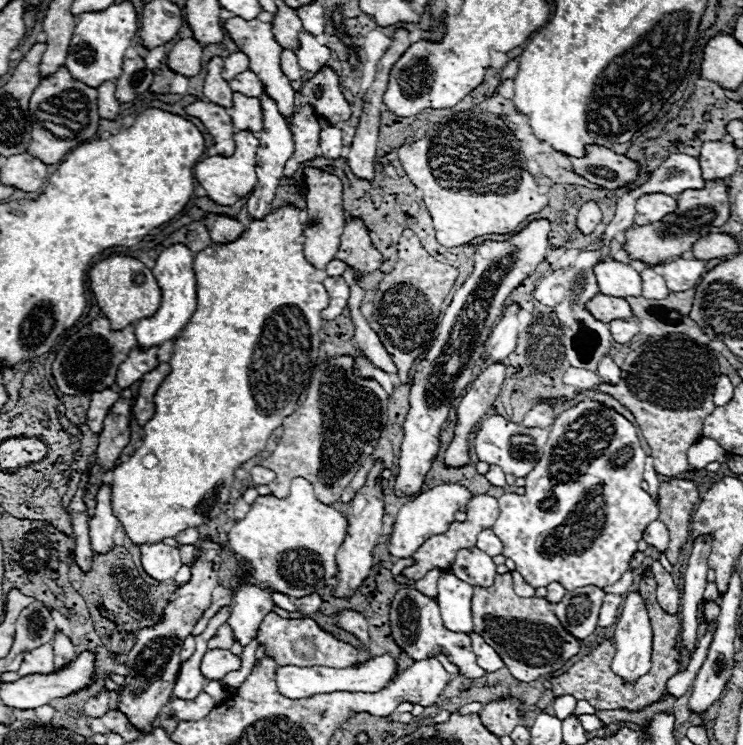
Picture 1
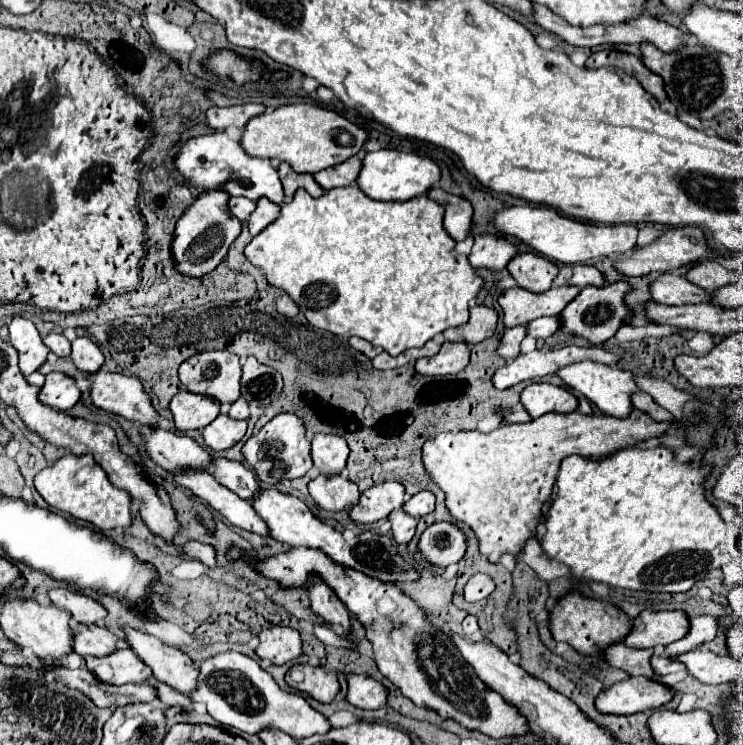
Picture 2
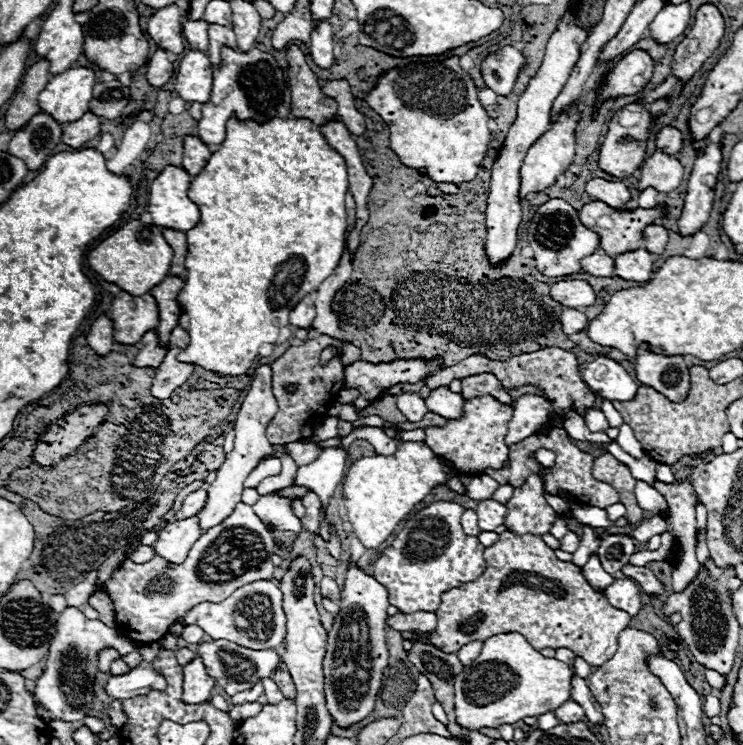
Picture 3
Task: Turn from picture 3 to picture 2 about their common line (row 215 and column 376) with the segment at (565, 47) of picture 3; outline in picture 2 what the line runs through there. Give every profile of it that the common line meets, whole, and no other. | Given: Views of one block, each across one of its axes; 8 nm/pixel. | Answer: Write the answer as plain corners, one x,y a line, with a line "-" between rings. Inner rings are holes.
384,482
360,494
358,504
348,512
358,524
372,524
386,518
392,510
404,504
404,486
398,482

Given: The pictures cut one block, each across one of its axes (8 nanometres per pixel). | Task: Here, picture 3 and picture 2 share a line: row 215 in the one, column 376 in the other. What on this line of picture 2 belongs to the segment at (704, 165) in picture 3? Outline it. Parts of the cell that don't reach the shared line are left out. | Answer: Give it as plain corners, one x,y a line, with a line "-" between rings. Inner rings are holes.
354,674
348,676
348,696
346,700
362,710
378,710
388,704
386,688
370,676

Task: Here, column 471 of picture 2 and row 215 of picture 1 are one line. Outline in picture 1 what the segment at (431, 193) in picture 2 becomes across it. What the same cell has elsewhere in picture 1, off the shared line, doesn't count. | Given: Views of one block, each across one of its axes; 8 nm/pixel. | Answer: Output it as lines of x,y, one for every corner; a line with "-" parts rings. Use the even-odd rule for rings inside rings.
208,212
204,218
204,224
210,232
210,238
216,242
216,244
226,244
226,242
232,242
236,240
242,230
244,230
244,224
238,220
238,218
232,218
232,216
224,216
224,214
214,214
214,212

